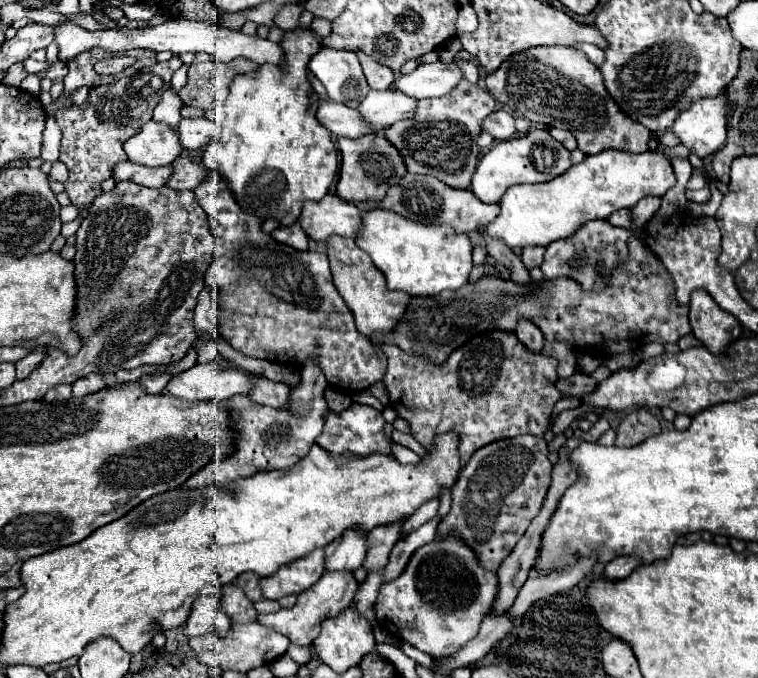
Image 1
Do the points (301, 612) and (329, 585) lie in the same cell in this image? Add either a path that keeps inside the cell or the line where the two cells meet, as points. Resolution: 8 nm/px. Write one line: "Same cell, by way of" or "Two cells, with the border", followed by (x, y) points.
Same cell, by way of (313, 601)

